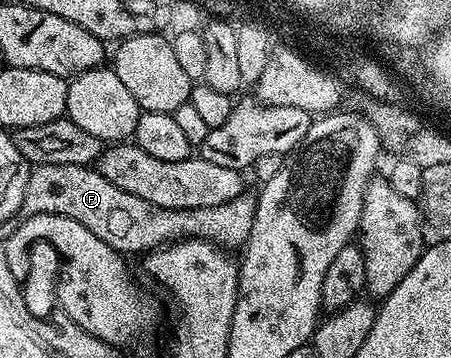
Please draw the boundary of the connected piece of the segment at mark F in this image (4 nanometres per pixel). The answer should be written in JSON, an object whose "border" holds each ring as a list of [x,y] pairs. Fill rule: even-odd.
{"border":[[[37,165],[32,168],[29,183],[25,183],[25,199],[19,213],[23,217],[72,217],[81,223],[81,227],[93,231],[97,239],[109,243],[109,247],[124,255],[146,255],[152,249],[162,249],[164,245],[185,241],[189,237],[211,241],[228,251],[239,251],[246,246],[253,231],[255,199],[254,192],[243,191],[237,199],[229,199],[229,203],[217,203],[217,207],[157,207],[157,203],[141,199],[141,195],[129,195],[129,191],[121,191],[121,187],[109,183],[109,179],[105,179],[98,168],[85,165]]]}

